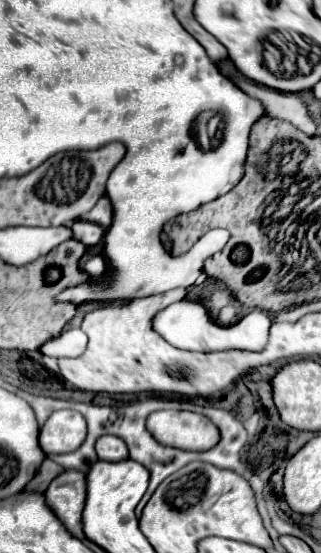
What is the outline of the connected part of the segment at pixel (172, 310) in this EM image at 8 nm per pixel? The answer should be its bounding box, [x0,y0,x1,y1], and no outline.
[150,299,272,353]

